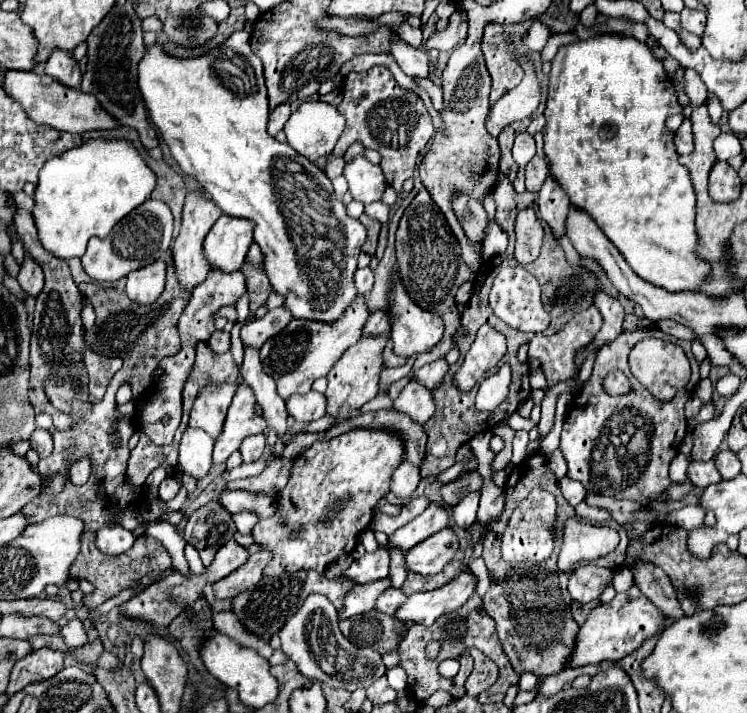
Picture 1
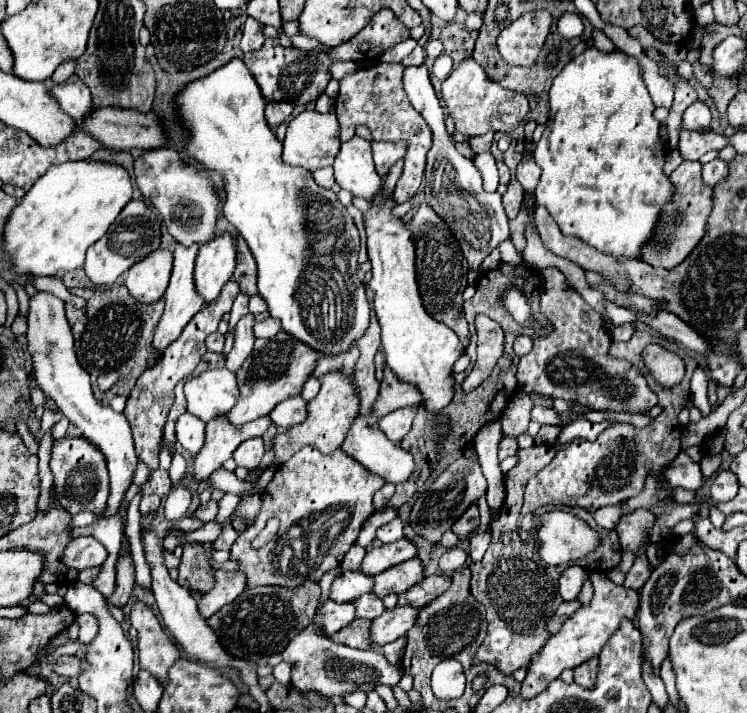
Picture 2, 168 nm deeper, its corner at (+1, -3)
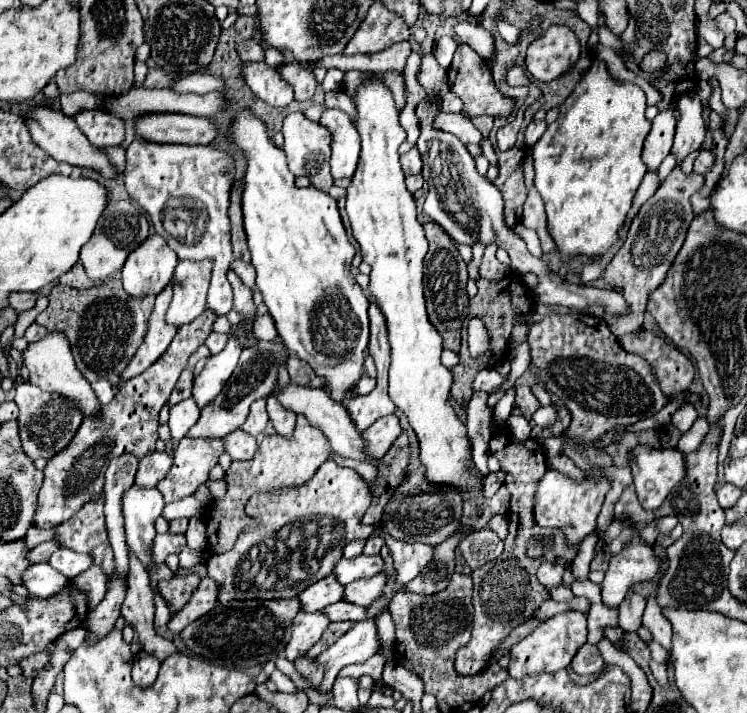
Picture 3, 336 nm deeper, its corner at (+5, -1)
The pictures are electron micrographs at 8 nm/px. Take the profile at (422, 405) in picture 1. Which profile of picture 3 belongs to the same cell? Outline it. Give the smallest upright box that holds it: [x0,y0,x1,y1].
[364,414,402,458]

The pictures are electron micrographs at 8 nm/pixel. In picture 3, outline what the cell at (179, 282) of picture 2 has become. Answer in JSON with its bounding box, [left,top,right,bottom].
[120,284,176,382]

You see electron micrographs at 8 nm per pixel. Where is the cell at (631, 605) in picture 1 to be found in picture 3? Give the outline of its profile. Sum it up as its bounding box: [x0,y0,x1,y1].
[508,610,588,680]

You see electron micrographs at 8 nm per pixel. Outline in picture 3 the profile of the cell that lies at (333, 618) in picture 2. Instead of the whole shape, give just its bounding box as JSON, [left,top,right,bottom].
[286,610,330,660]

